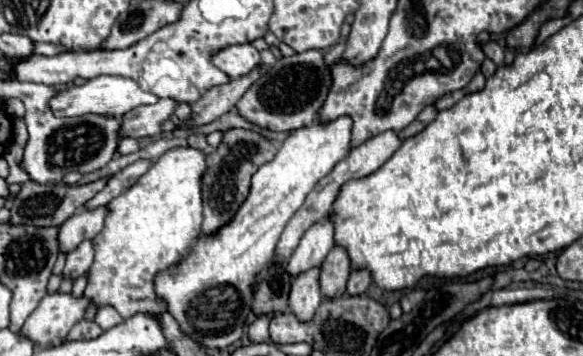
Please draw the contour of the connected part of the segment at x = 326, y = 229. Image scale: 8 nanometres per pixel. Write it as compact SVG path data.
M322 218L316 224L312 224L306 234L302 236L298 248L294 250L292 258L288 260L286 272L294 278L310 268L316 268L322 264L326 254L334 246L334 226L330 218Z

